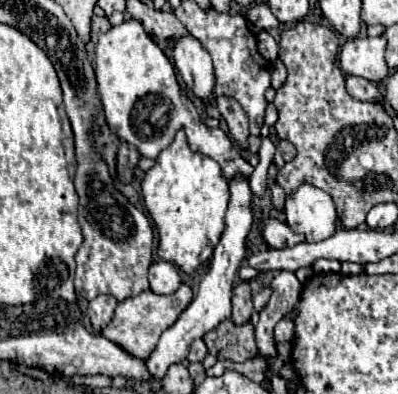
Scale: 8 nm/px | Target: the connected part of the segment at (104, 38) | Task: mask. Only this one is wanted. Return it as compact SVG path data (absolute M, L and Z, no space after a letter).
M125 20L123 24L113 26L109 32L99 36L99 42L95 46L95 76L111 132L117 134L123 142L135 146L143 156L157 158L161 150L171 146L173 134L177 130L185 130L189 148L217 160L227 180L235 176L249 176L253 172L253 166L241 158L239 150L223 130L207 128L199 120L193 102L183 96L177 84L171 62L145 34L143 26L137 20Z

